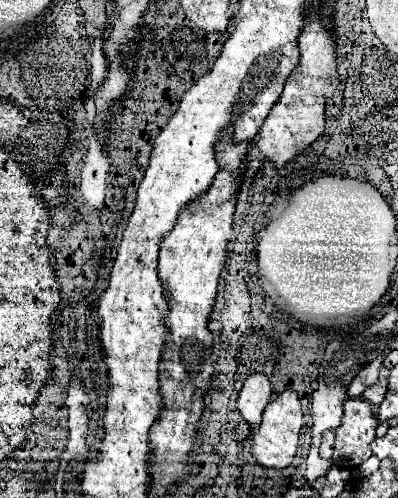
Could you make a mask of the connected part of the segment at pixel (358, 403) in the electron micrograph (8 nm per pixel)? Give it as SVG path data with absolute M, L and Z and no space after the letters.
M348 398L344 402L344 418L342 418L342 424L336 428L336 444L334 444L332 462L336 466L342 466L342 468L356 468L364 460L368 460L372 456L370 444L376 438L374 436L376 426L378 426L378 420L376 420L376 416L372 412L370 402L366 402L362 398Z

